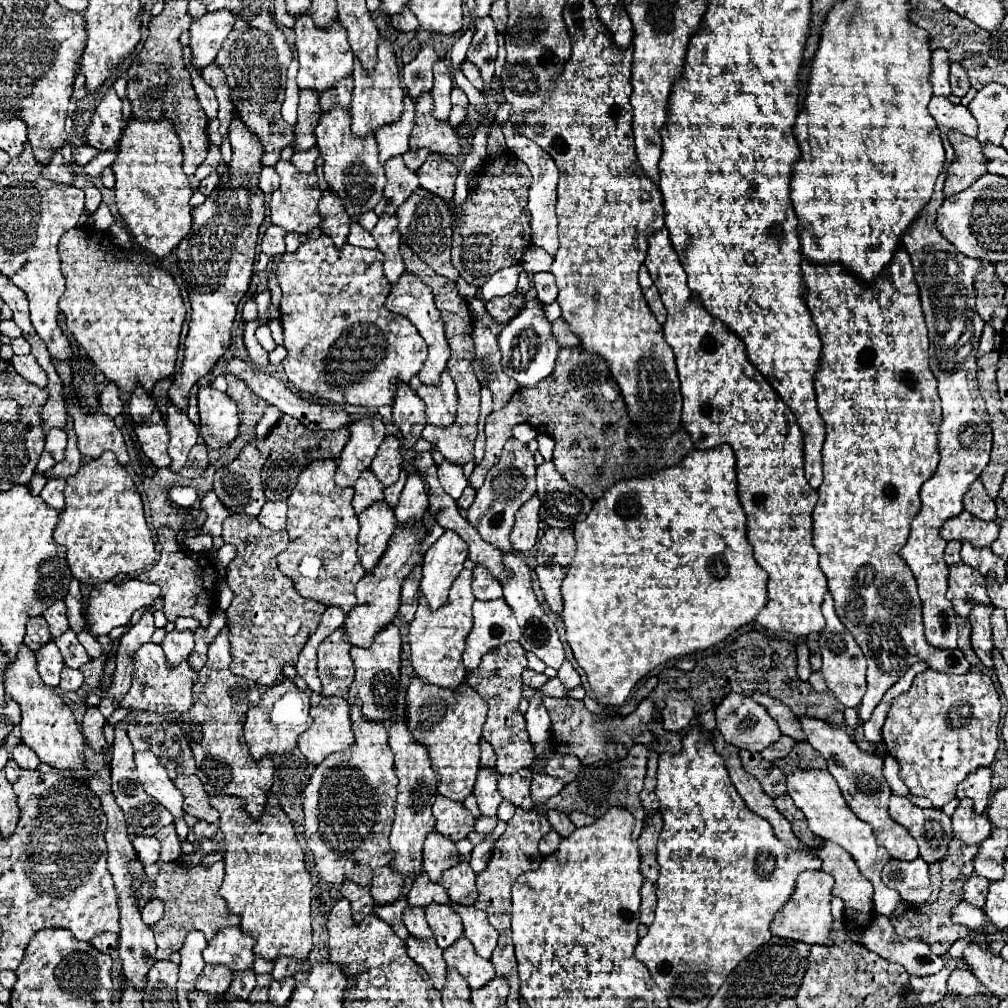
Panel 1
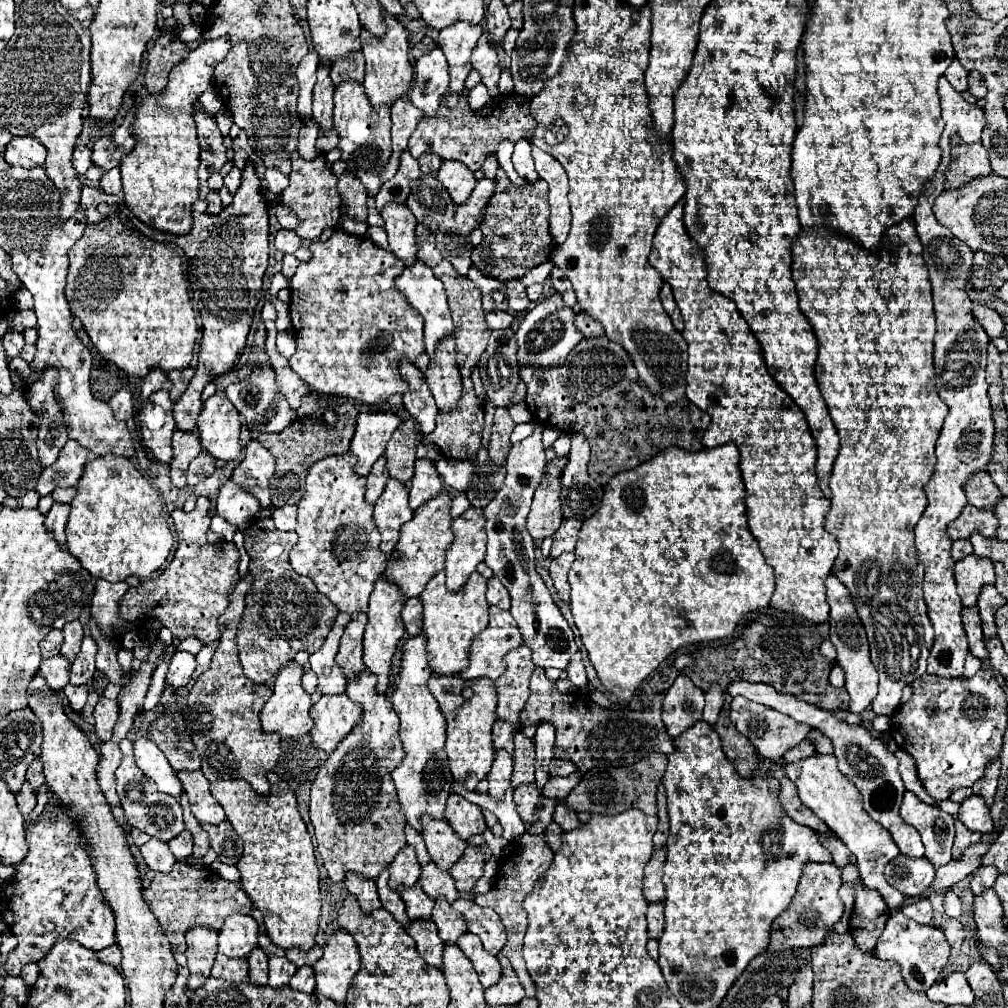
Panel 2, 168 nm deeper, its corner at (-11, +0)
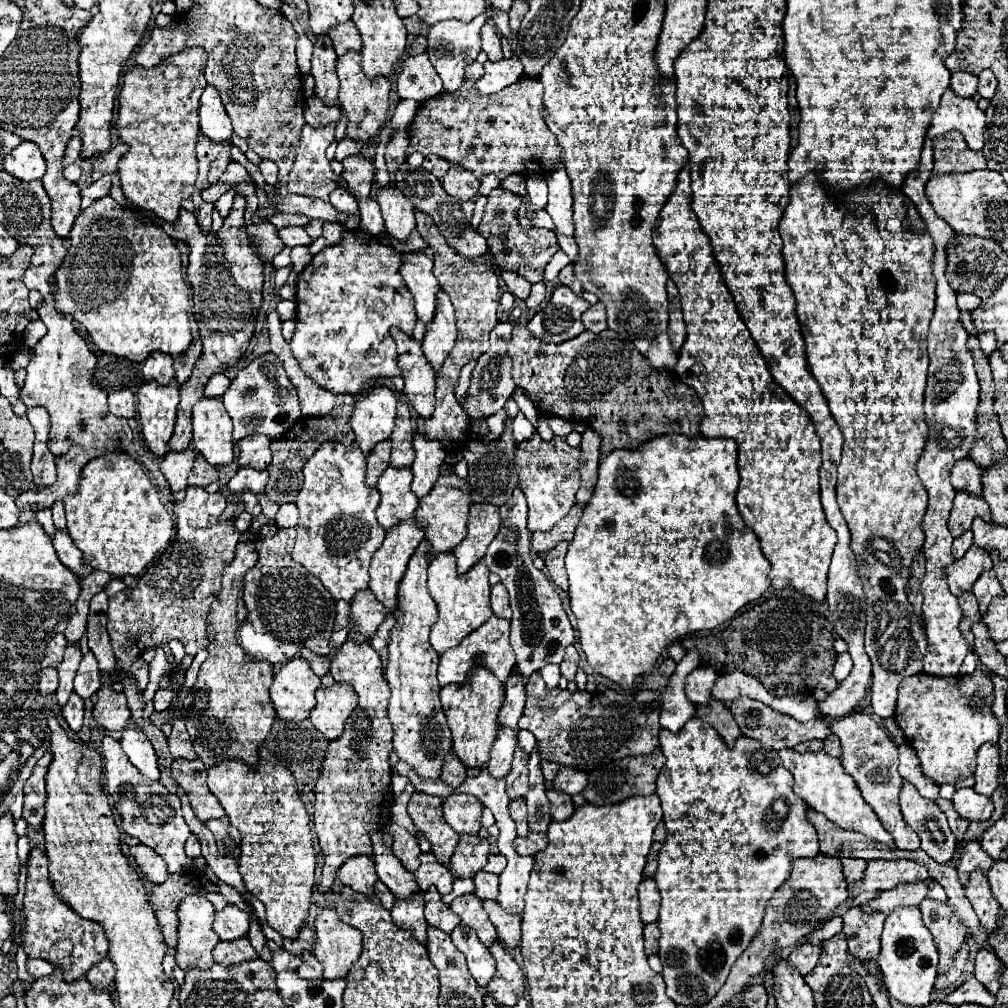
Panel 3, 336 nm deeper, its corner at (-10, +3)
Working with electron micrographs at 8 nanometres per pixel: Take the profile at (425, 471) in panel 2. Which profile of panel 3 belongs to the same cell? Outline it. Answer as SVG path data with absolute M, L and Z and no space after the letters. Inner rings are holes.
M419 433L413 435L413 447L415 447L415 461L411 465L413 471L411 489L417 497L425 497L435 485L437 477L441 475L447 453L445 449L441 449L441 445L437 445L437 441L429 441Z

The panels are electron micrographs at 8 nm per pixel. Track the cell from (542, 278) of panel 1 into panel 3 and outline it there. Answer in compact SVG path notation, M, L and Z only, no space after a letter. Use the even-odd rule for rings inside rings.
M567 265L565 269L561 269L561 273L559 273L559 281L561 281L563 285L571 287L571 289L573 289L573 293L581 295L583 287L581 287L581 283L575 279L575 273L573 273L573 265Z

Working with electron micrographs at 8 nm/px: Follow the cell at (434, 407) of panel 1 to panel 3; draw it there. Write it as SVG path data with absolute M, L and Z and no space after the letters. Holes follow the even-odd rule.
M445 291L437 293L437 313L433 321L427 325L425 337L423 337L423 351L433 365L435 371L441 369L441 361L449 355L449 351L455 345L457 339L457 327L455 327L455 311L451 305L451 299Z

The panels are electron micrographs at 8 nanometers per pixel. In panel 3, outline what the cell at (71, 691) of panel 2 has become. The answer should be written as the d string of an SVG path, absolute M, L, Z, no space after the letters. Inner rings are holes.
M73 693L69 703L61 709L61 713L63 713L69 729L77 733L81 729L81 725L83 725L83 699L77 693Z

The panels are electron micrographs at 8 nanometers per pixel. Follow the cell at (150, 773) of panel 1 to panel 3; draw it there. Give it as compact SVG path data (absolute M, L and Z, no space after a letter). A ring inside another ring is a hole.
M137 727L123 729L119 739L127 759L149 779L159 779L159 767L157 767L157 755L151 745L151 741L145 737L145 733Z

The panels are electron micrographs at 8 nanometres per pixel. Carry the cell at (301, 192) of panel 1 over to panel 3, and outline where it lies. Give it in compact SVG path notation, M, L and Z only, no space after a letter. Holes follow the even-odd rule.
M335 123L323 127L305 125L301 129L301 143L297 159L289 173L287 189L295 195L309 195L315 199L327 199L337 187L335 173L325 157L325 149L333 143Z

